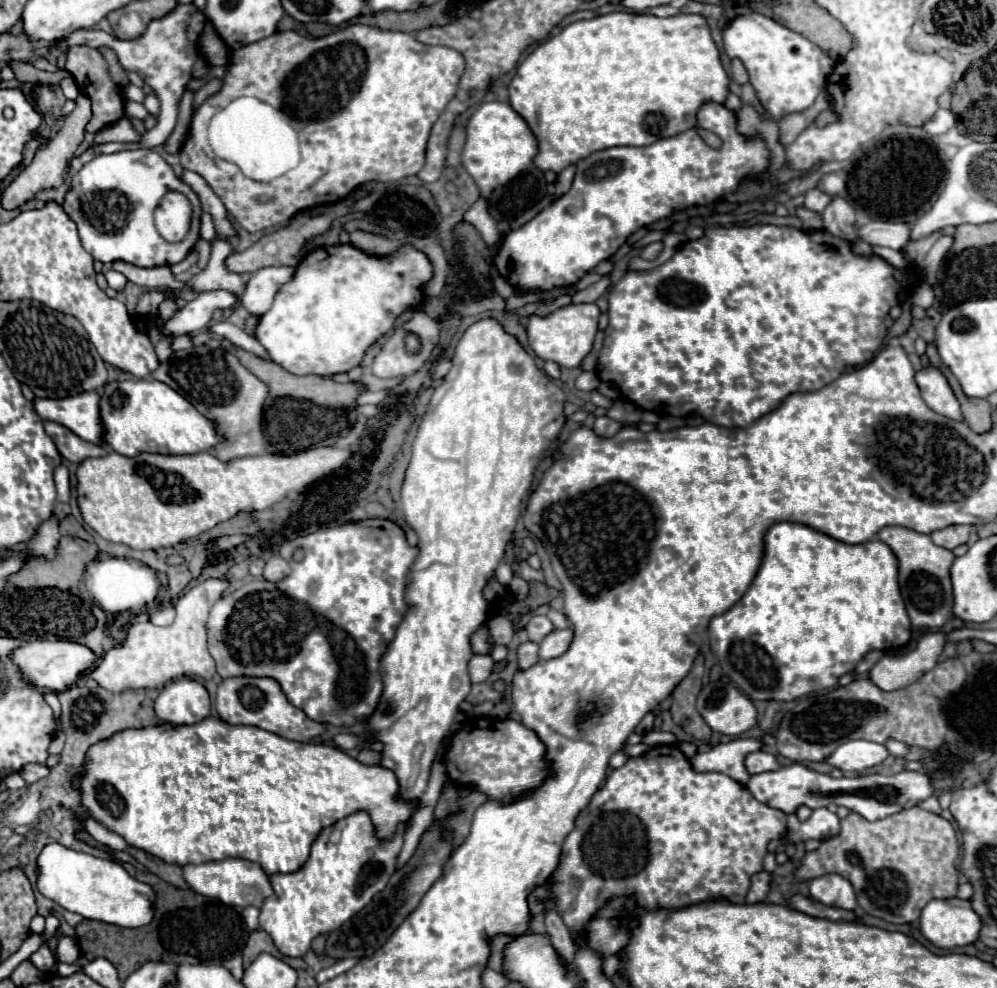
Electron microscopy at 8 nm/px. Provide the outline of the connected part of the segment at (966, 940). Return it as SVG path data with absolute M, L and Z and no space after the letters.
M933 899L921 913L921 933L941 949L973 943L979 937L979 929L981 919L967 899Z

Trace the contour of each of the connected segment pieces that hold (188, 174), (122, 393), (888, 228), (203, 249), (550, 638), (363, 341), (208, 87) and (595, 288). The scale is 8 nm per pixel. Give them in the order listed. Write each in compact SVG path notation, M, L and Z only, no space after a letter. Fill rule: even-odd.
M183 171L183 181L189 183L193 187L193 191L199 195L203 211L209 213L213 217L213 221L215 221L217 233L221 233L225 237L235 235L235 229L233 229L233 225L227 219L227 211L225 211L223 201L215 195L215 191L207 185L207 181L201 175L197 175L195 171Z
M127 379L107 383L99 401L99 415L103 425L103 443L107 449L121 455L133 457L141 451L191 455L209 451L209 447L217 445L213 423L209 423L209 419L205 419L185 397L155 379Z
M871 221L859 227L859 239L873 243L873 245L891 247L891 249L901 251L909 241L909 231L911 231L911 223Z
M199 239L199 243L195 245L195 249L199 251L199 261L197 261L197 265L199 265L199 269L205 269L207 261L209 261L209 253L211 253L209 241L203 241L203 239Z
M555 629L553 633L549 633L541 643L539 643L539 659L553 659L563 655L573 639L573 631L571 629Z
M339 243L339 245L333 245L333 247L319 247L319 249L311 251L311 253L297 265L293 279L279 289L279 293L275 295L275 301L273 301L271 309L259 319L255 337L257 337L259 343L269 351L271 361L275 361L277 365L281 365L285 371L289 371L289 373L293 373L293 375L325 375L325 377L327 377L327 375L335 375L335 373L347 373L349 369L353 369L353 367L357 367L357 365L361 363L365 351L367 351L379 337L383 337L389 329L393 329L393 323L395 323L395 319L397 319L401 313L405 313L407 309L415 309L415 307L421 305L421 301L423 301L423 285L425 285L431 277L433 277L433 265L431 265L431 261L427 259L427 255L425 255L423 251L415 249L413 245L403 245L403 247L399 247L397 251L393 251L393 253L389 253L389 255L369 255L369 253L357 249L357 247L351 245L351 243L345 243L345 245Z
M211 79L211 81L207 81L197 93L195 93L195 99L193 99L193 109L197 109L207 97L211 97L211 95L215 95L219 89L221 89L221 79Z
M605 275L601 281L593 283L591 287L583 289L583 291L577 291L573 297L571 297L571 303L595 303L603 293L605 289L609 287L609 275Z

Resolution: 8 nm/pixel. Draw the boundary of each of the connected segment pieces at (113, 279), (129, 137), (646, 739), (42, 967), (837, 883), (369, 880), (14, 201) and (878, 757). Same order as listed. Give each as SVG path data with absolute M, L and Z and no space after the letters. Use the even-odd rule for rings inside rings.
M107 271L105 273L105 277L107 277L107 283L109 283L109 287L113 287L113 289L123 289L125 287L125 283L127 283L127 279L125 279L125 275L123 273L119 273L119 271Z
M121 117L117 123L101 129L95 135L93 143L109 143L109 141L123 141L123 143L133 143L141 141L141 133L137 133L127 117Z
M653 729L653 731L643 735L641 743L645 743L645 745L677 745L677 737L673 733Z
M43 945L39 951L35 951L31 957L29 957L29 961L39 969L39 971L53 971L53 967L55 967L55 963L57 963L57 959L53 957L53 953L49 951L49 947L47 945Z
M827 873L809 883L809 893L815 901L829 905L829 907L841 907L841 909L857 909L857 899L851 883L837 875Z
M367 811L351 813L317 835L303 867L293 873L273 875L275 895L263 903L259 925L271 935L275 947L287 957L305 955L317 935L341 927L357 915L373 895L383 891L395 871L407 825L409 823L401 823L391 839L381 839Z
M79 95L75 99L75 109L67 115L61 131L55 135L55 139L43 149L43 151L37 151L33 161L21 169L21 173L9 183L9 187L1 193L1 205L3 209L17 209L21 207L25 201L33 199L39 191L45 191L45 189L57 189L65 177L67 177L67 169L69 169L69 161L71 157L75 155L79 143L83 141L83 135L85 135L85 125L89 123L89 115L91 115L91 103L89 99L85 99L85 95Z
M857 739L857 741L849 741L837 747L837 751L827 759L827 763L841 771L861 773L869 767L881 765L887 757L889 757L889 751L885 745Z

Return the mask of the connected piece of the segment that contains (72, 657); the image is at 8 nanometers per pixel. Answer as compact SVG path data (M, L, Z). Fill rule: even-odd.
M25 641L21 647L9 653L9 659L25 681L33 683L39 689L51 689L55 693L75 685L81 673L93 669L97 663L97 655L89 651L89 647L73 641Z

